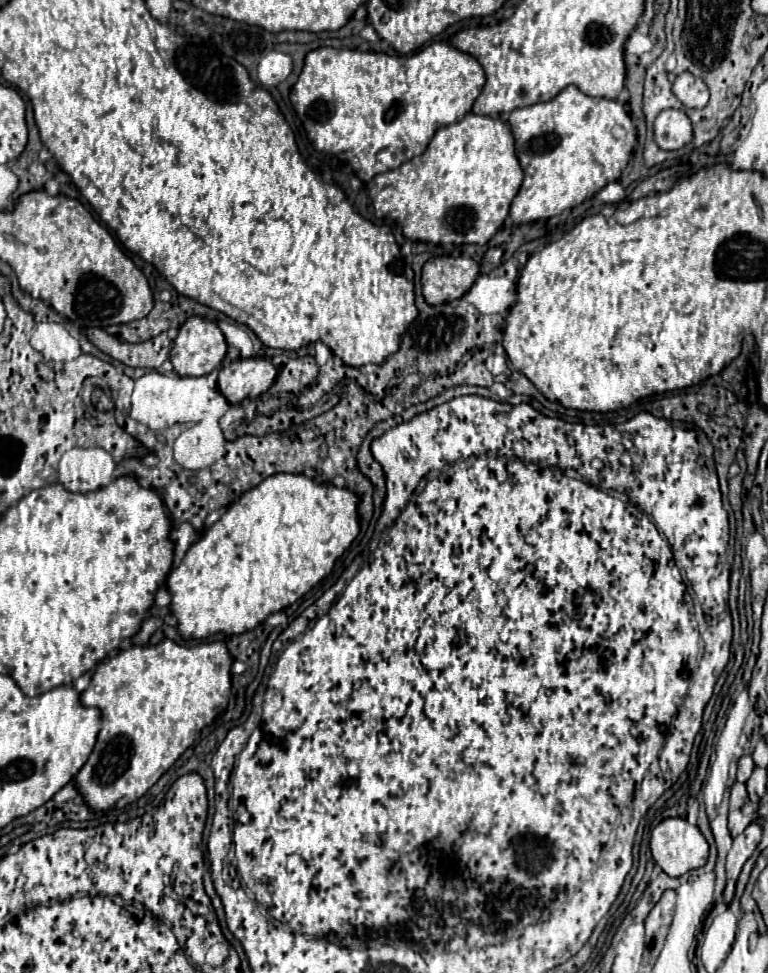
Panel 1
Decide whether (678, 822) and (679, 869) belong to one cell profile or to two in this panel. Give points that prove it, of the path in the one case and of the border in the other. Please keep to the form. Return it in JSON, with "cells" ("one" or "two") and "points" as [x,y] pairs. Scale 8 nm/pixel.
{"cells":"one","points":[[680,859]]}

